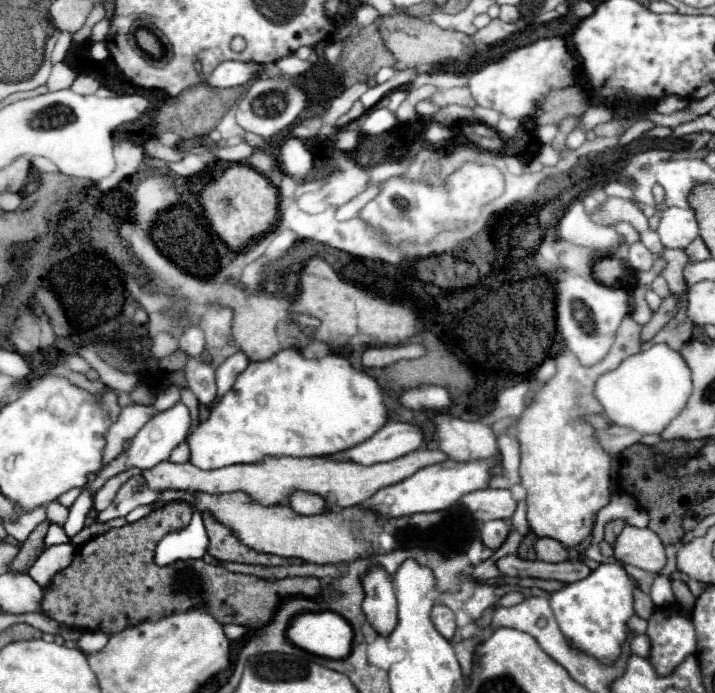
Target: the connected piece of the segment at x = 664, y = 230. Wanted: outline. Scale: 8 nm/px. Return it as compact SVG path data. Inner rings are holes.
M678 207L663 210L657 232L659 232L663 244L671 244L671 248L675 248L675 246L687 248L699 234L695 212L691 208Z

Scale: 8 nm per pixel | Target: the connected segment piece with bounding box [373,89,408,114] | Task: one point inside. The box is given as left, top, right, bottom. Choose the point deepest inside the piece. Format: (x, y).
(392, 100)

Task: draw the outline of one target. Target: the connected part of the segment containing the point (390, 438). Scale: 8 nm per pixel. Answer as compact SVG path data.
M387 422L371 440L349 448L347 452L339 452L333 458L337 460L353 460L357 464L377 464L401 458L423 446L423 430L409 422Z

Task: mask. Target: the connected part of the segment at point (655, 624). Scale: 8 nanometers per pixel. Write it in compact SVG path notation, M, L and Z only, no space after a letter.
M657 608L649 618L647 636L651 638L651 664L659 674L669 674L685 656L695 652L693 622L677 610Z

